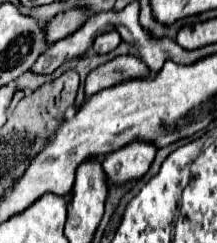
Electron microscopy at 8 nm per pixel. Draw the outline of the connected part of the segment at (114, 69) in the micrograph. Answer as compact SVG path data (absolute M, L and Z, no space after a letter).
M119 55L99 67L95 67L85 79L85 95L93 95L101 89L117 85L125 79L133 77L147 77L151 71L149 67L135 55Z

